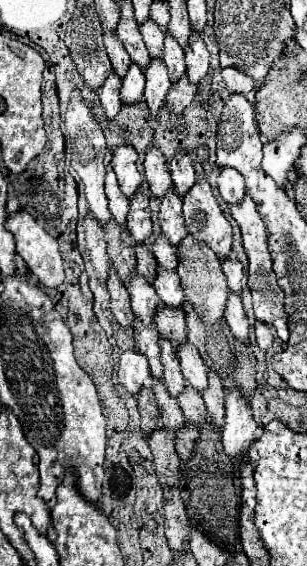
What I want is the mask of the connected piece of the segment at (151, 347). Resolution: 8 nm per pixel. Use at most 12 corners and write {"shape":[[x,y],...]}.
{"shape":[[134,320],[136,348],[150,360],[152,377],[163,377],[158,330]]}

